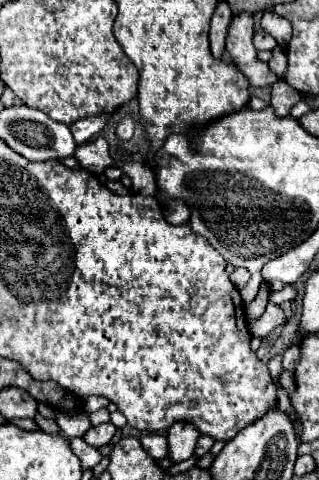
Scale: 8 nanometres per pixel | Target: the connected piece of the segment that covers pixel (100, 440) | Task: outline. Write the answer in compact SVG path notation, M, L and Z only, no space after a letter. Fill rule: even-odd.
M108 421L108 423L102 423L102 425L90 427L90 429L84 433L82 439L84 439L88 445L92 445L92 447L102 447L102 445L106 445L106 443L112 441L114 433L116 433L116 427Z

